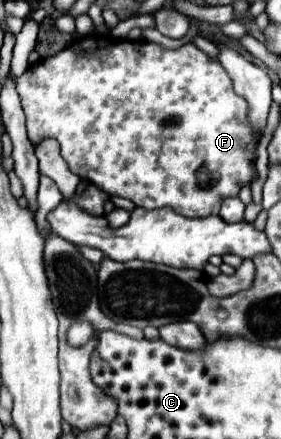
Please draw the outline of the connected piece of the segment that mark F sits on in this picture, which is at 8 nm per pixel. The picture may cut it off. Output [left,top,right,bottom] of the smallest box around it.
[17,35,257,217]

